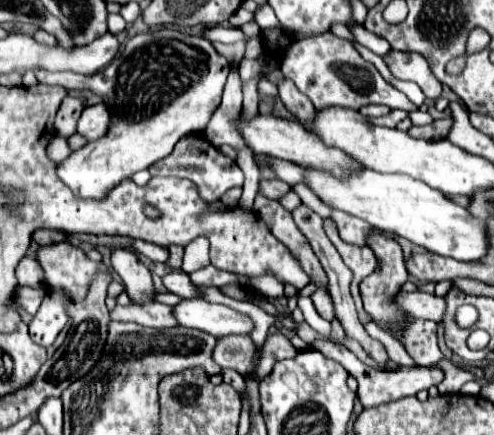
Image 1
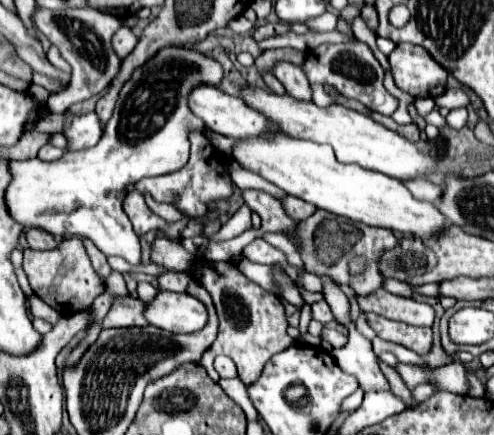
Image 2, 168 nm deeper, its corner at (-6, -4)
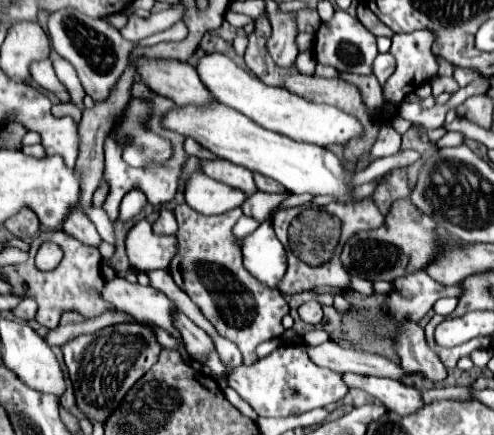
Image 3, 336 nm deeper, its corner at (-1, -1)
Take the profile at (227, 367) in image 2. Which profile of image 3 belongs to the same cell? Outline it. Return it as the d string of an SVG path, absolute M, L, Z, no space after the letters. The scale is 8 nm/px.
M179 314L175 318L175 326L179 328L179 332L181 332L183 340L185 340L185 346L187 346L189 356L193 360L197 360L197 362L207 360L207 356L215 350L213 338L205 330L197 328L185 314Z

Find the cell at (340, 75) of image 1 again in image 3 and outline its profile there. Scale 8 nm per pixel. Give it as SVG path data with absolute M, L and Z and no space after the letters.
M335 10L333 18L319 26L315 34L313 50L315 50L315 58L319 64L333 66L339 72L351 72L351 74L361 74L361 76L373 74L373 60L377 56L375 36L357 18L349 16L343 10Z

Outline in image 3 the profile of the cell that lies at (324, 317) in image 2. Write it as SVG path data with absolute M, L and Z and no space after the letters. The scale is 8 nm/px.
M305 302L299 306L299 316L303 322L311 324L311 326L317 326L323 318L323 310L321 310L321 304L317 302Z

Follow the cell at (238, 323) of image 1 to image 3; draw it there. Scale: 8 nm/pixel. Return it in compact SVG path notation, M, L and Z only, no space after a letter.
M115 276L105 284L103 298L111 302L117 310L127 312L133 320L141 324L153 324L169 332L175 340L179 340L179 354L183 359L191 360L183 347L179 330L175 330L175 314L179 312L179 308L161 290L153 286L131 284L125 278Z

